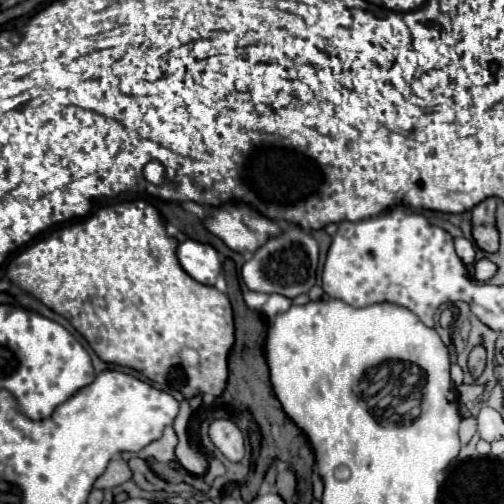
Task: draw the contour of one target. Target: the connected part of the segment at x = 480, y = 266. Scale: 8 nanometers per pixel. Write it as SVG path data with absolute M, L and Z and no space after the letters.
M479 260L475 264L475 278L477 280L489 280L497 274L497 266L491 260Z

